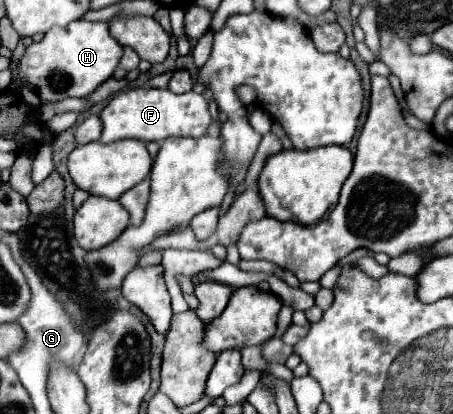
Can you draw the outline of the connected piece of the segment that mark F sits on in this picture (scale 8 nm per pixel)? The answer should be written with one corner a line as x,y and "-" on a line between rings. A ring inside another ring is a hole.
131,88
117,92
111,102
101,112
103,134
101,142
117,142
125,138
143,142
161,142
165,138
201,138
207,134
211,124
211,114
203,94
187,92
173,94
167,88

